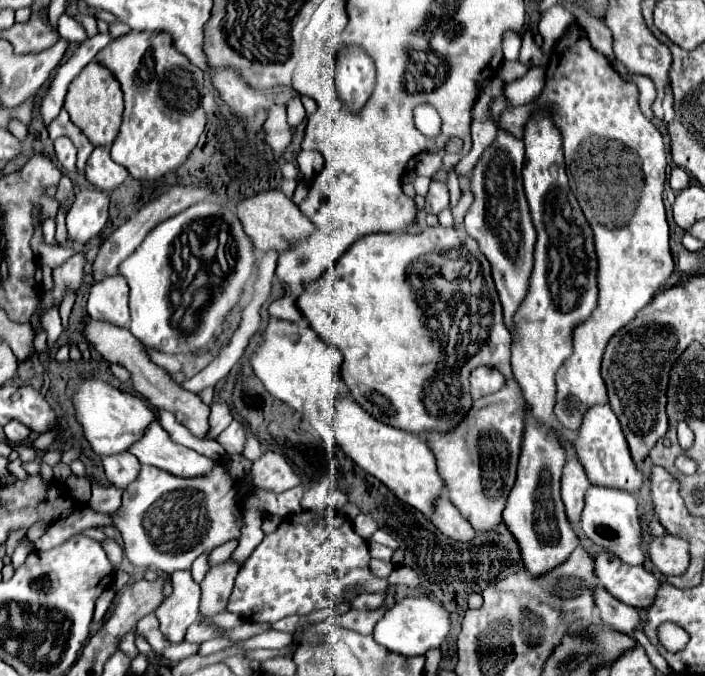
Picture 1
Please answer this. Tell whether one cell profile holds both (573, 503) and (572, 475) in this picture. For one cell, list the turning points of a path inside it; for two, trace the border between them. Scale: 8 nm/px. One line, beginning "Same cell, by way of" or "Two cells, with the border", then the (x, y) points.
Same cell, by way of (569, 489)

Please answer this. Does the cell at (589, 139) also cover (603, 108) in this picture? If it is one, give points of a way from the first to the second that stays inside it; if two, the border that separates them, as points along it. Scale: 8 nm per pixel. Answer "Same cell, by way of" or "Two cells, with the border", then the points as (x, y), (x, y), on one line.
Same cell, by way of (587, 117)

